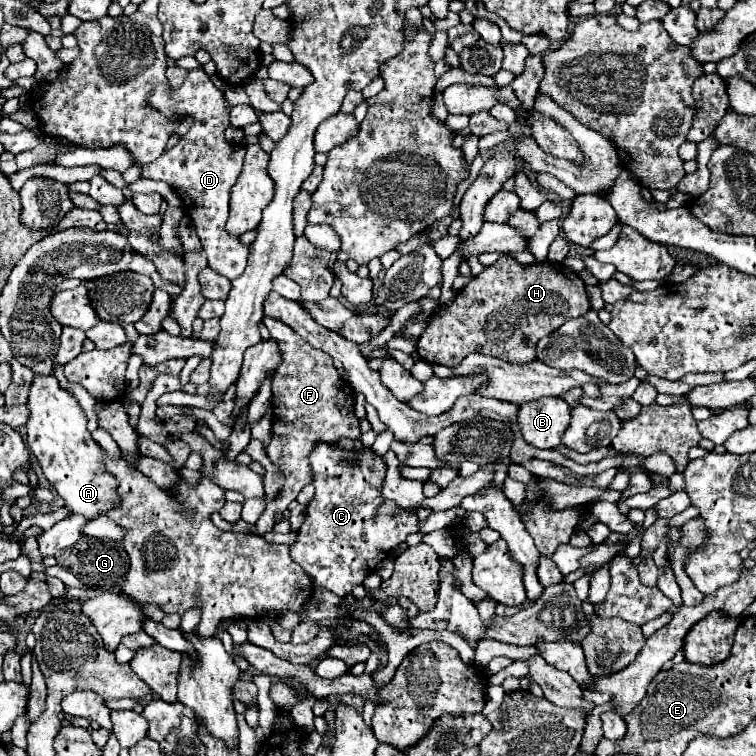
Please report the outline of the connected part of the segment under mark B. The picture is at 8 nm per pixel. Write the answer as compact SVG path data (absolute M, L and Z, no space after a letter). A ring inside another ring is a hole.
M538 398L518 410L520 432L534 448L556 448L568 422L570 406L562 398Z

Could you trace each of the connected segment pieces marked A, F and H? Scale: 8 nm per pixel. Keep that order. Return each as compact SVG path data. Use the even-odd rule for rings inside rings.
M36 376L30 386L28 408L28 446L40 462L46 480L64 500L64 506L70 508L74 514L86 516L88 520L94 520L106 514L110 508L116 508L118 498L114 494L114 488L118 484L106 472L104 456L86 428L88 420L78 400L70 392L60 388L56 376Z
M264 316L264 326L268 328L268 332L272 334L272 338L280 344L280 352L282 352L282 364L278 366L274 378L272 378L272 420L274 420L274 428L272 428L272 442L268 446L268 458L272 460L274 466L280 468L280 472L286 478L286 484L282 488L282 492L278 494L276 500L268 502L264 514L260 516L260 520L256 522L256 532L262 536L266 532L270 532L274 528L274 514L278 512L286 512L288 504L292 500L296 500L298 492L306 486L312 484L312 474L310 472L310 462L308 456L314 450L314 444L318 442L328 442L328 444L336 444L340 440L358 440L360 438L360 422L354 414L354 390L350 388L348 382L342 380L340 372L334 366L334 360L330 356L326 356L326 352L312 348L310 344L306 344L306 340L302 340L302 336L298 336L290 326L282 324L280 320L274 320L270 316Z
M500 256L496 264L472 278L450 306L440 306L430 316L430 324L418 340L416 352L428 364L450 368L460 364L470 352L496 356L514 364L528 364L536 360L536 344L540 338L588 310L586 286L570 268L554 262L522 266L510 256Z

